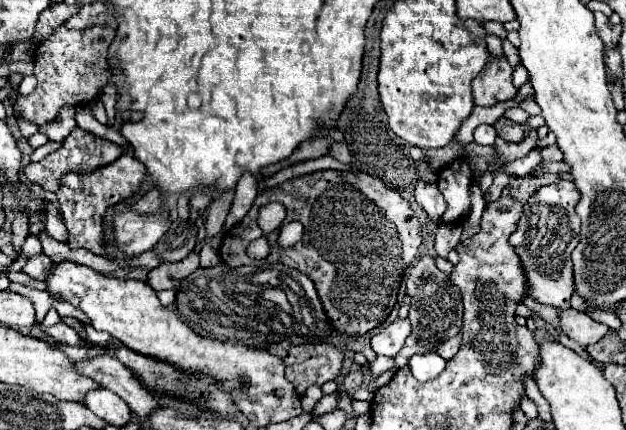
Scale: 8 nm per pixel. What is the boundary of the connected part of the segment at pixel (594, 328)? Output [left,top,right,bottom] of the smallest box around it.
[559,309,609,347]

